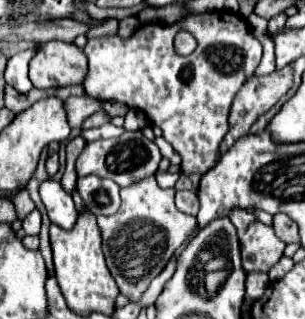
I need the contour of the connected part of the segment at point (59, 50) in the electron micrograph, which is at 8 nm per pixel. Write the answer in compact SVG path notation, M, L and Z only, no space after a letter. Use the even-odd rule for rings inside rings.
M44 42L30 62L34 88L60 88L82 84L86 78L86 54L76 44Z

